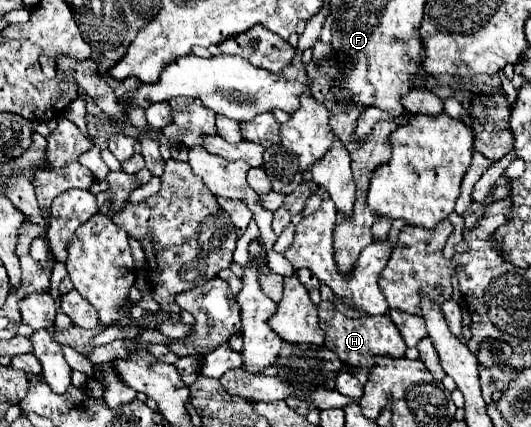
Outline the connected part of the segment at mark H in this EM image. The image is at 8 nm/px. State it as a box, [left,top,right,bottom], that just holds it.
[318,311,406,369]

